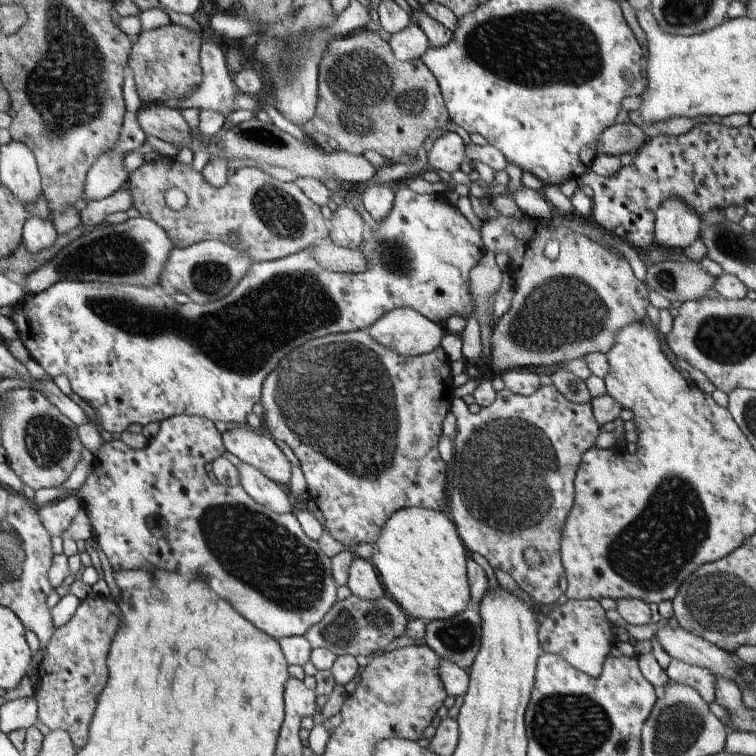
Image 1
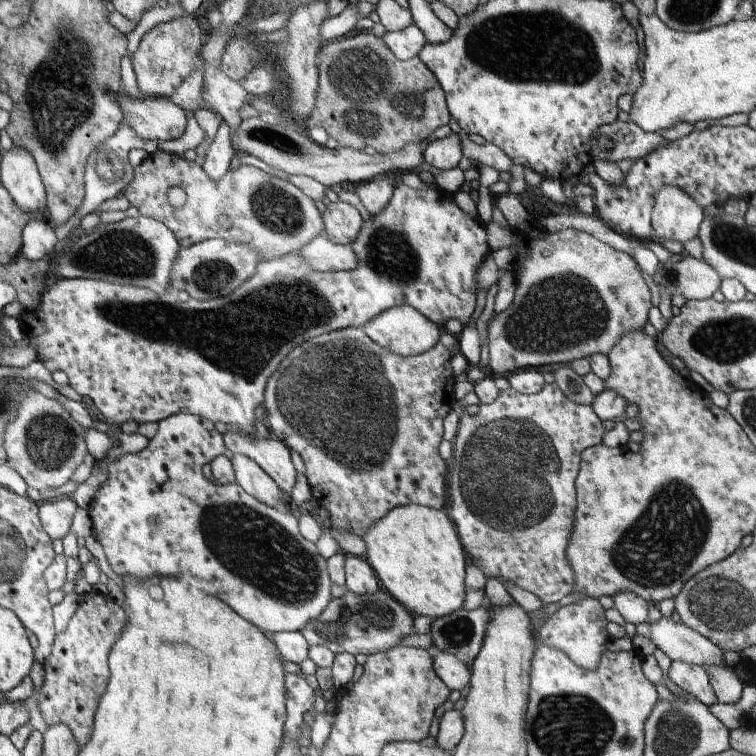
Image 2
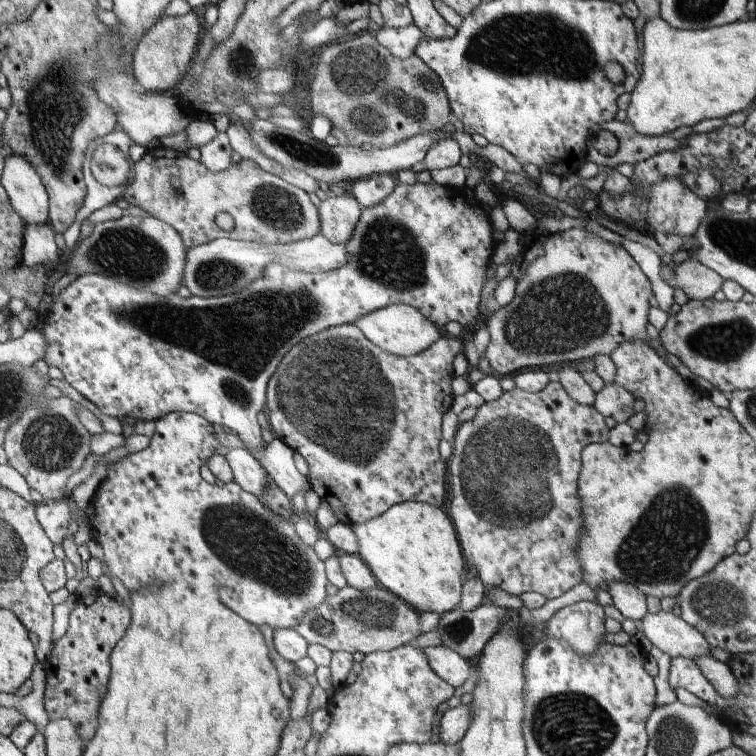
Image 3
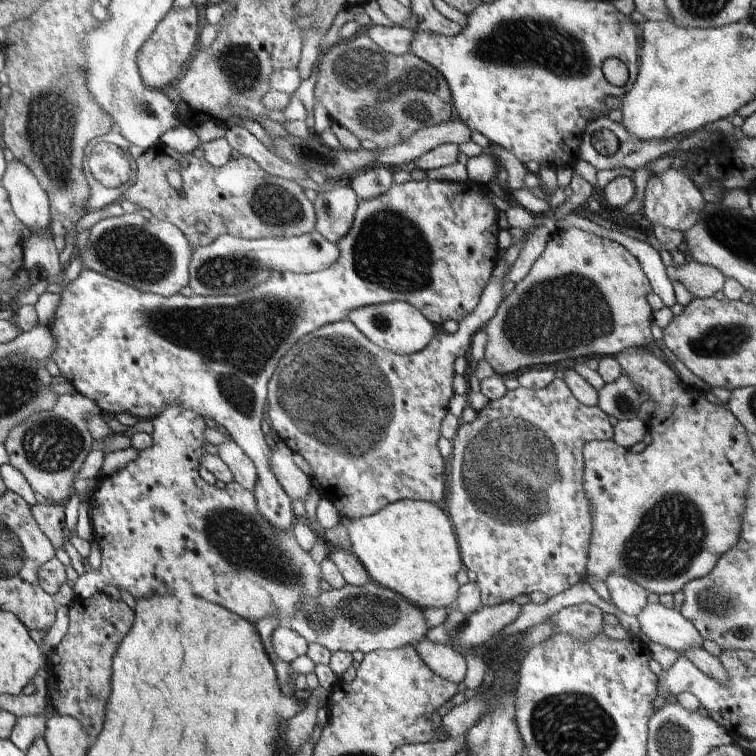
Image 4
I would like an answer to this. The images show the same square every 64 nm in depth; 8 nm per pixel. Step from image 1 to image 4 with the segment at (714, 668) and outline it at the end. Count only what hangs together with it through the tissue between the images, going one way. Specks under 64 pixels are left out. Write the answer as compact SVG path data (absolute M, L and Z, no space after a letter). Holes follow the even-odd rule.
M647 604L637 616L641 632L661 646L673 648L679 654L691 648L701 648L703 638L695 630L695 626L685 620L679 612L665 608L663 604Z

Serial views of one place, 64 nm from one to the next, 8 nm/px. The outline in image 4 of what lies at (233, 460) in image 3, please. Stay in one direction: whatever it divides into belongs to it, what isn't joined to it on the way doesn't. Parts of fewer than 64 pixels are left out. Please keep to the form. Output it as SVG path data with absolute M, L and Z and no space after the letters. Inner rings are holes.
M221 442L217 444L217 456L227 464L227 468L233 474L233 482L241 484L247 490L253 490L255 482L257 482L257 474L255 474L255 466L253 462L247 458L247 454L233 442Z

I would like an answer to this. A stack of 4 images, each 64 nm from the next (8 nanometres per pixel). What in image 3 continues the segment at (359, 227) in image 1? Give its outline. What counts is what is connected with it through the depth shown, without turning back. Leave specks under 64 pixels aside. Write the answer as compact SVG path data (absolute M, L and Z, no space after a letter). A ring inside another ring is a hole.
M345 192L343 196L329 196L323 202L319 202L317 214L321 234L331 244L343 246L353 234L353 228L361 214L361 206L353 194Z

